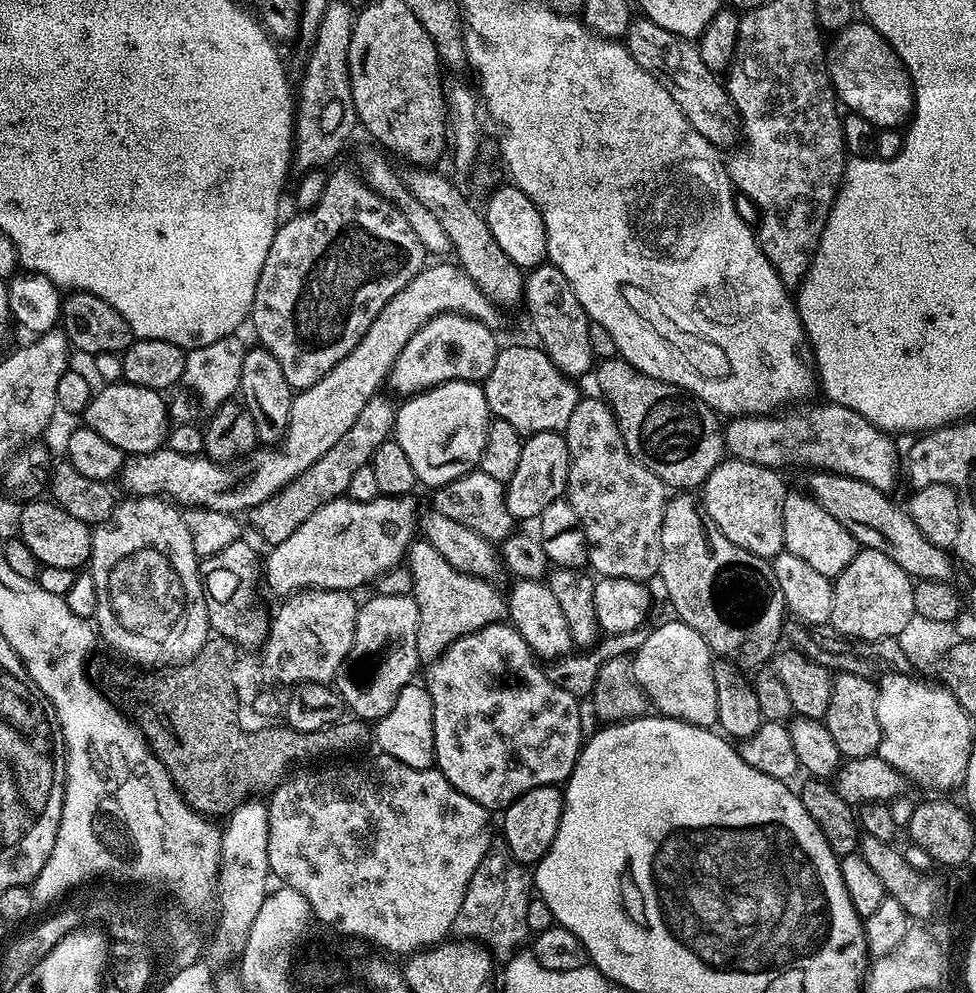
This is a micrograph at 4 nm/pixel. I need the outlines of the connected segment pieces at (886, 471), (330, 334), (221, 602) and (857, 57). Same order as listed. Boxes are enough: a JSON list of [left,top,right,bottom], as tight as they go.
[[722,402,902,493],[250,168,426,390],[200,539,269,644],[826,22,914,130]]

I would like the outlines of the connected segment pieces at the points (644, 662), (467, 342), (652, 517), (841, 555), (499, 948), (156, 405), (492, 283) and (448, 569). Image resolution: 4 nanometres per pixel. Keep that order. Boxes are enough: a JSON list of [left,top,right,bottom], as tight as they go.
[[632,618,719,728],[386,312,498,398],[566,395,666,581],[784,491,858,578],[454,851,530,958],[82,382,170,454],[402,166,525,310],[406,538,508,662]]

